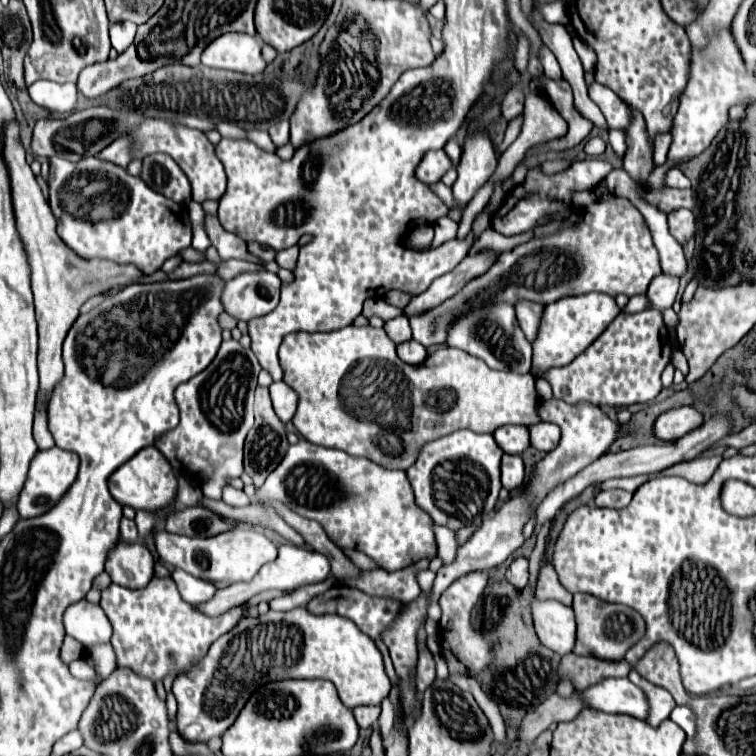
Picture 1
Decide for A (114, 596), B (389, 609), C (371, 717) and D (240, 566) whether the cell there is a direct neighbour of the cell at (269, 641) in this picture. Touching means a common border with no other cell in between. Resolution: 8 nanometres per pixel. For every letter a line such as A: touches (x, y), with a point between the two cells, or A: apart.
A: touches (196, 660)
B: touches (341, 616)
C: touches (365, 705)
D: apart

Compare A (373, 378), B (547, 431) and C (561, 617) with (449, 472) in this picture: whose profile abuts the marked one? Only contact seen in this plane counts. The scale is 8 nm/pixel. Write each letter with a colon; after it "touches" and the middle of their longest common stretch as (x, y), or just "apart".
A: touches (444, 436)
B: apart
C: apart

